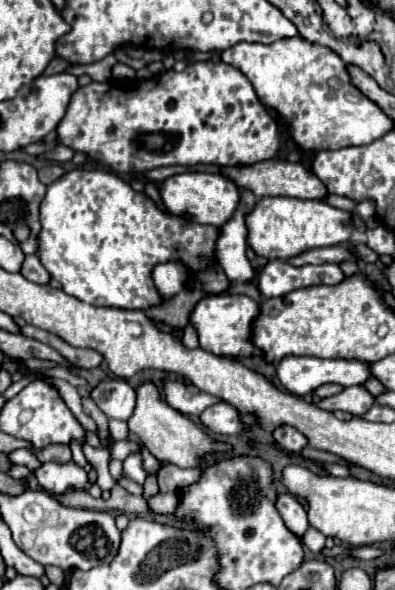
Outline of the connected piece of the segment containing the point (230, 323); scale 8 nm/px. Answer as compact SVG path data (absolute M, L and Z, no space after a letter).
M209 295L197 303L191 323L199 333L201 349L223 357L261 357L263 353L251 341L253 321L259 315L259 303L247 295Z

